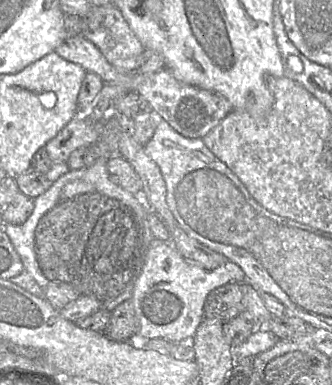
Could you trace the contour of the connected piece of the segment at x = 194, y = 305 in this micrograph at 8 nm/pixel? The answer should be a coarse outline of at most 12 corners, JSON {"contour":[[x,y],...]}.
{"contour":[[154,238],[130,299],[138,340],[188,342],[208,294],[245,282]]}

